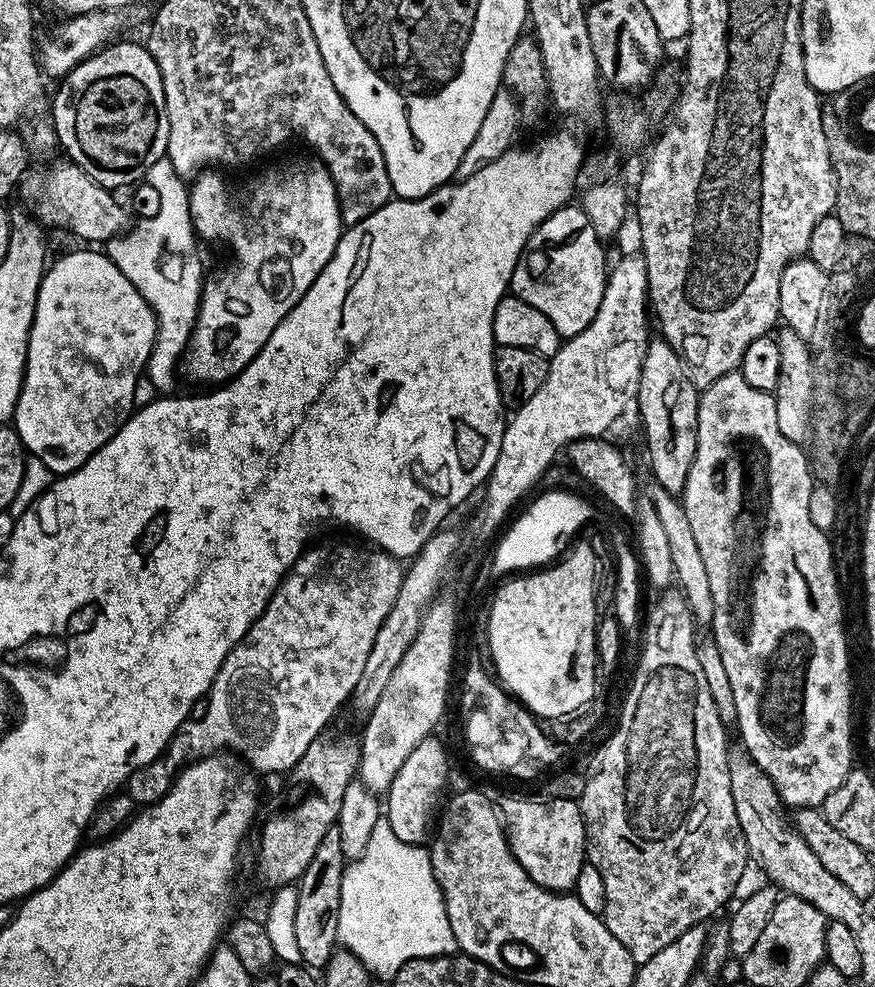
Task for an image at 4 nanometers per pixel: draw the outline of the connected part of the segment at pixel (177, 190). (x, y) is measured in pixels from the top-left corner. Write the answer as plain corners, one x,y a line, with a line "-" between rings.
165,158
154,162
154,166
150,166
146,183
154,186
154,190
158,190
160,203
158,210
152,216
137,219
130,230
107,241
106,254
114,262
114,266
118,266
118,270
122,270
122,274
126,274
130,282
134,282
138,294
142,294
142,298
146,298
146,302
154,310
156,341
148,359
146,375
161,393
168,394
175,389
172,387
176,384
178,365
181,363
184,349
188,347
188,342
192,339
192,328
196,325
196,315
200,309
200,291
204,289
206,279
206,267
204,268
203,262
200,261
200,252
196,249
198,237
192,226
188,201
190,188
185,179
177,175
172,163

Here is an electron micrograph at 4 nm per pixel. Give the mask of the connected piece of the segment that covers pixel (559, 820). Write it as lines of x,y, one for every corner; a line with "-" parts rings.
504,796
498,800
508,845
522,870
538,886
568,894
575,889
578,870
586,862
584,815
575,800
540,800
527,800
524,796

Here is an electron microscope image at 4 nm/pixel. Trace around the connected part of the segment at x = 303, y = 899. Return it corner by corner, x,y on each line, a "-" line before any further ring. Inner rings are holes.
336,827
326,830
326,838
322,838
310,866
306,866
295,885
298,896
294,921
295,941
301,950
301,961
309,969
323,970
338,950
338,906
342,902
342,878
345,867
342,838
338,830

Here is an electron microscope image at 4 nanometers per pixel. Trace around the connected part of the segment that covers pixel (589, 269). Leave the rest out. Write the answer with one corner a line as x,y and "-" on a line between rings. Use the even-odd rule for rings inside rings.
572,207
559,208
536,227
514,266
510,285
511,295
534,306
534,310
542,310
562,338
582,334
594,322
608,280
606,264
604,268
605,245
594,234
594,226
590,226
583,207

